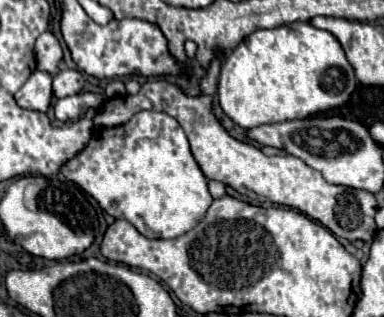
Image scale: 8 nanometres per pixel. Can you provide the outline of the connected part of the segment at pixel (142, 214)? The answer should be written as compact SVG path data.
M140 111L124 125L94 129L84 151L60 171L68 181L90 193L108 215L130 221L150 239L184 235L202 221L212 205L208 179L194 161L182 127L176 119L158 111Z

